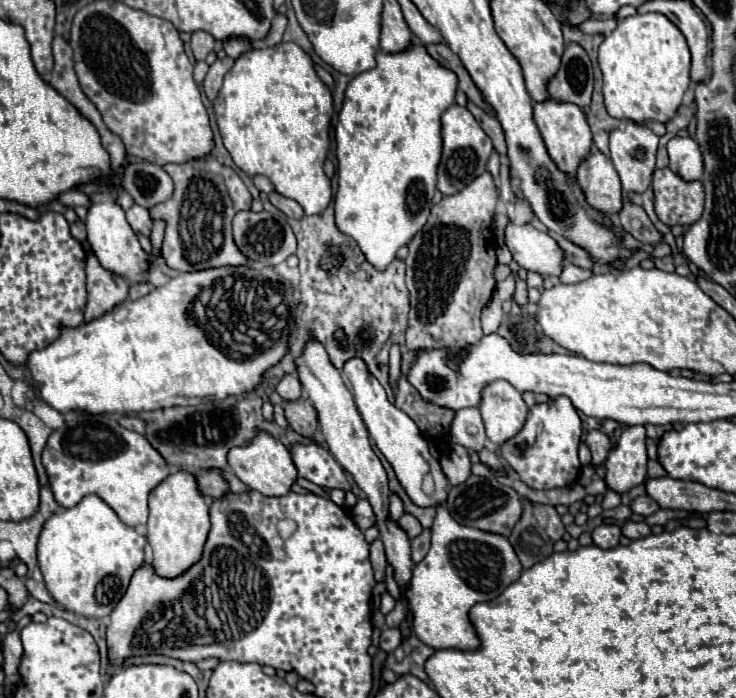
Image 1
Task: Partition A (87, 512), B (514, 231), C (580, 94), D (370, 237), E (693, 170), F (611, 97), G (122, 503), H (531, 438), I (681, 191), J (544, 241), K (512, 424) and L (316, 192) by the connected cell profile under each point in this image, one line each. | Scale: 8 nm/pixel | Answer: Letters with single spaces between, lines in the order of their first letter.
A
B J
C
D
E
F
G
H
I
K
L

